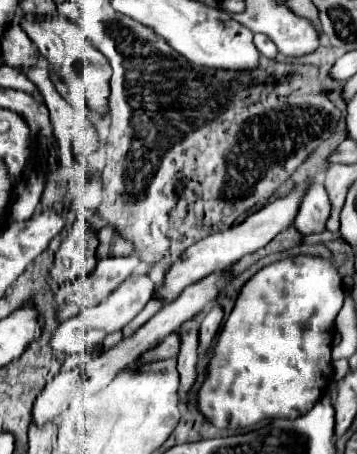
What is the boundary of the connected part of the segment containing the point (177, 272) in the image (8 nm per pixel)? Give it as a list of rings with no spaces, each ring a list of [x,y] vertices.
[[[296,188],[292,194],[288,194],[288,196],[284,196],[284,198],[278,198],[274,204],[268,204],[268,206],[264,206],[262,210],[258,210],[256,214],[248,216],[242,224],[232,226],[232,228],[228,228],[228,230],[224,230],[224,232],[216,232],[216,234],[212,234],[210,238],[204,238],[204,240],[192,244],[192,246],[170,266],[170,270],[166,272],[162,284],[154,290],[152,298],[160,300],[162,304],[170,304],[170,302],[174,302],[174,300],[182,294],[182,290],[184,290],[186,286],[190,286],[192,282],[198,282],[200,278],[204,278],[204,276],[208,276],[208,274],[212,274],[212,272],[216,272],[216,270],[224,270],[224,268],[236,264],[242,256],[252,254],[252,252],[256,252],[258,248],[262,248],[268,240],[272,240],[278,232],[282,232],[284,228],[288,228],[288,226],[292,224],[302,196],[304,196],[304,190]]]

